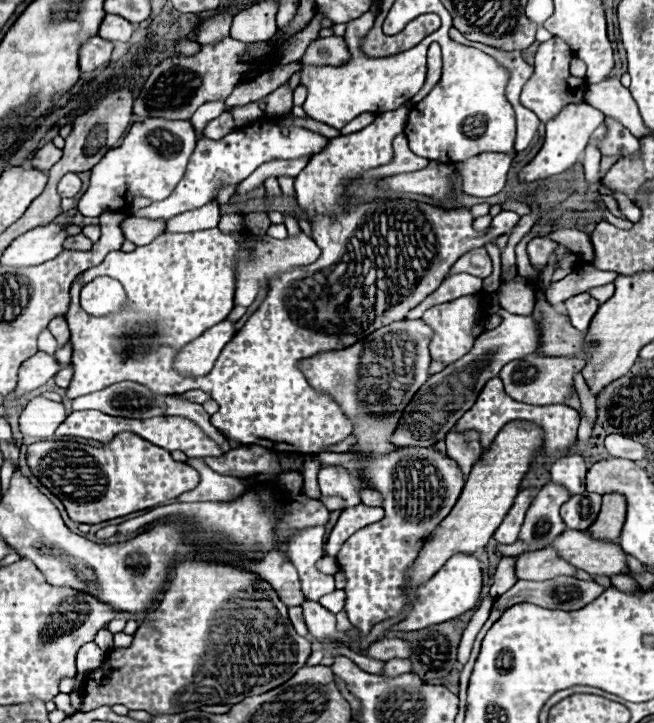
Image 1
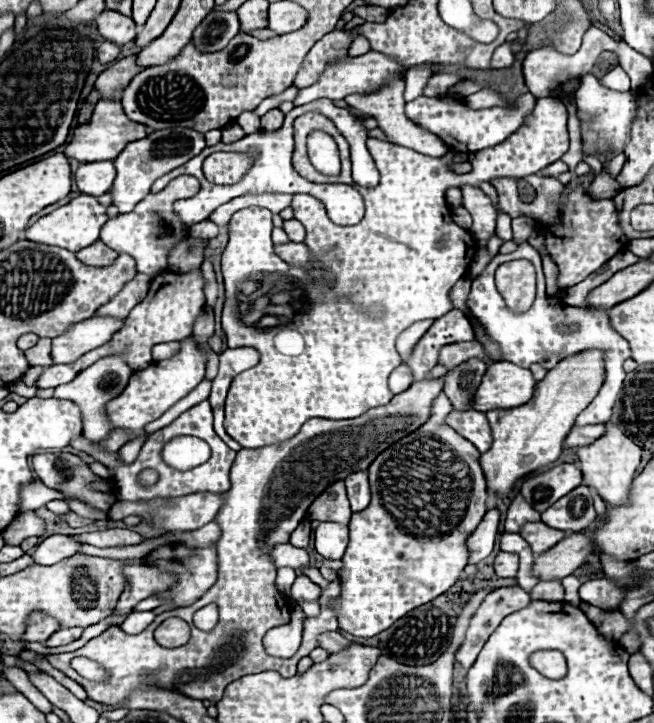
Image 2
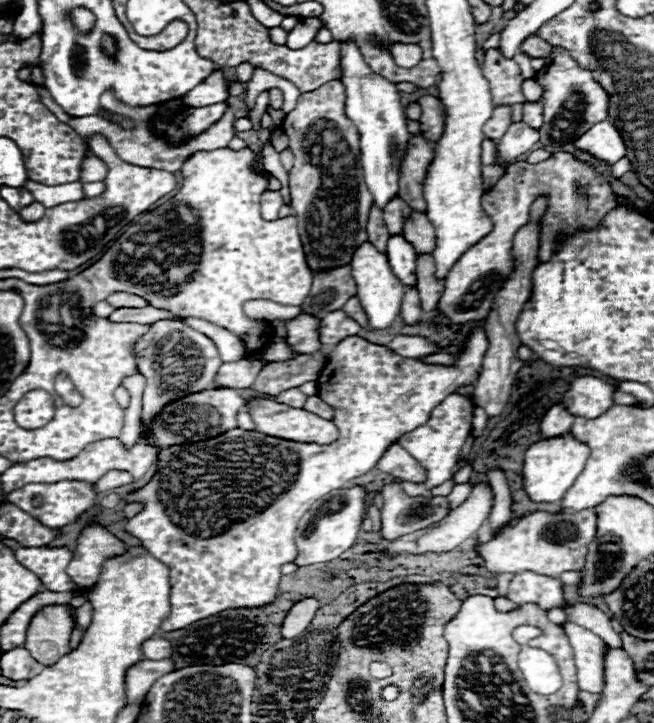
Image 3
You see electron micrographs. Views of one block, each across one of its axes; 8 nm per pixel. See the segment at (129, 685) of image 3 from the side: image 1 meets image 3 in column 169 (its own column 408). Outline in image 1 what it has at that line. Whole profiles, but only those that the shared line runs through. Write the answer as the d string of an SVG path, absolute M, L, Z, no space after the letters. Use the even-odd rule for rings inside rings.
M394 658L384 664L384 672L390 678L396 678L400 674L408 674L408 672L412 672L412 662L409 659Z

